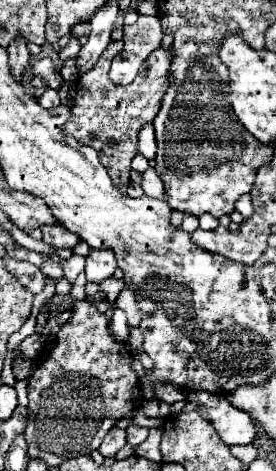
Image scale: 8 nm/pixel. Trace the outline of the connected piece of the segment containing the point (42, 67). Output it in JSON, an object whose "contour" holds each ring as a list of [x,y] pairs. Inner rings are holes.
{"contour":[[[41,57],[41,59],[37,59],[37,61],[31,65],[31,73],[33,73],[35,77],[45,79],[51,89],[59,89],[61,83],[63,83],[63,79],[59,77],[59,71],[53,69],[51,57]]]}

